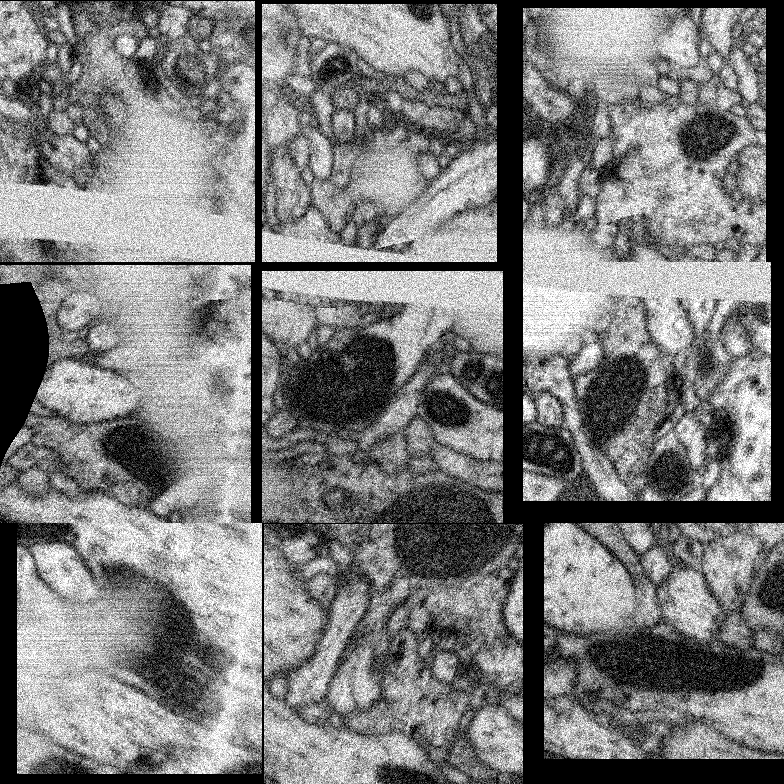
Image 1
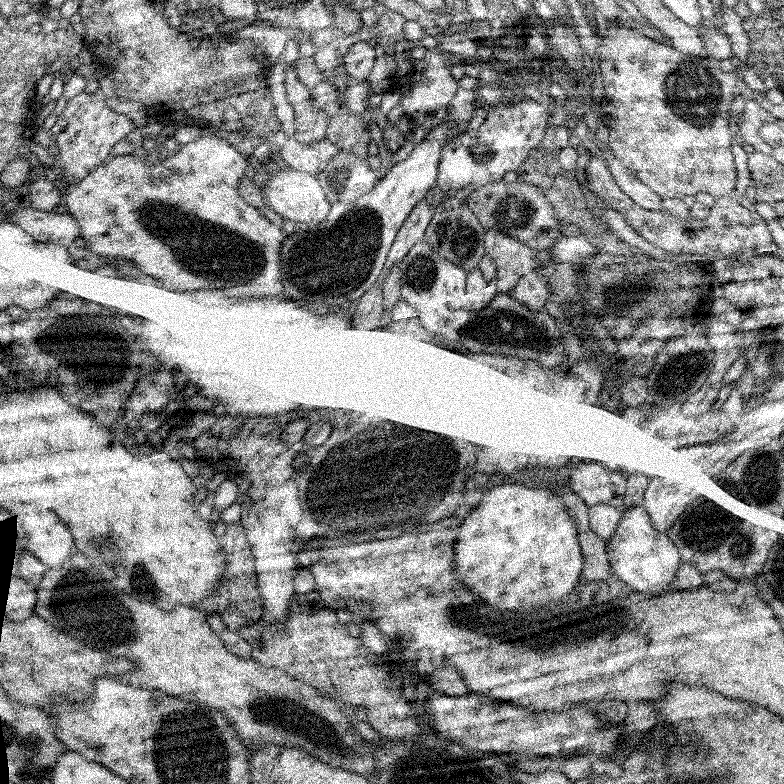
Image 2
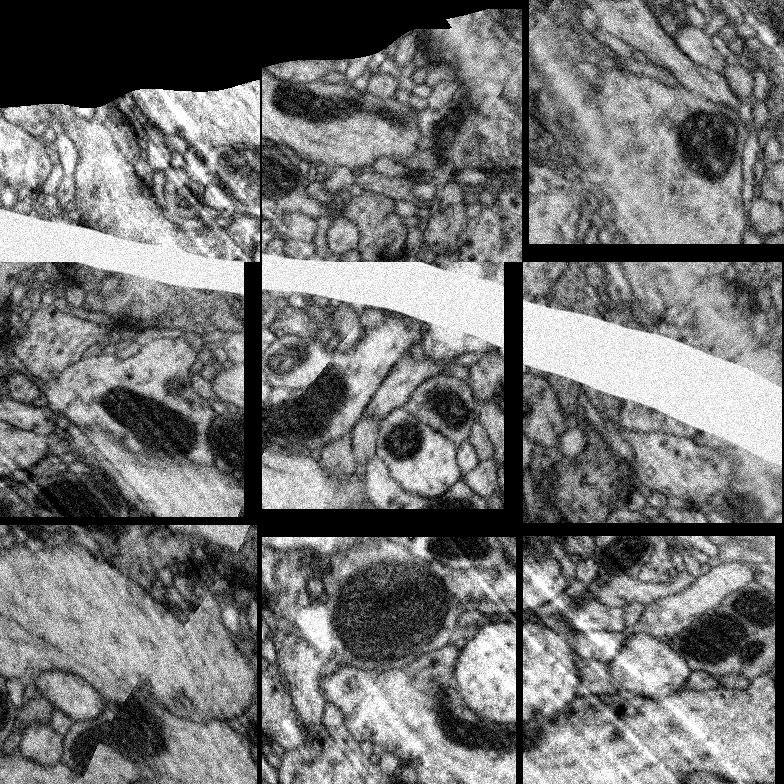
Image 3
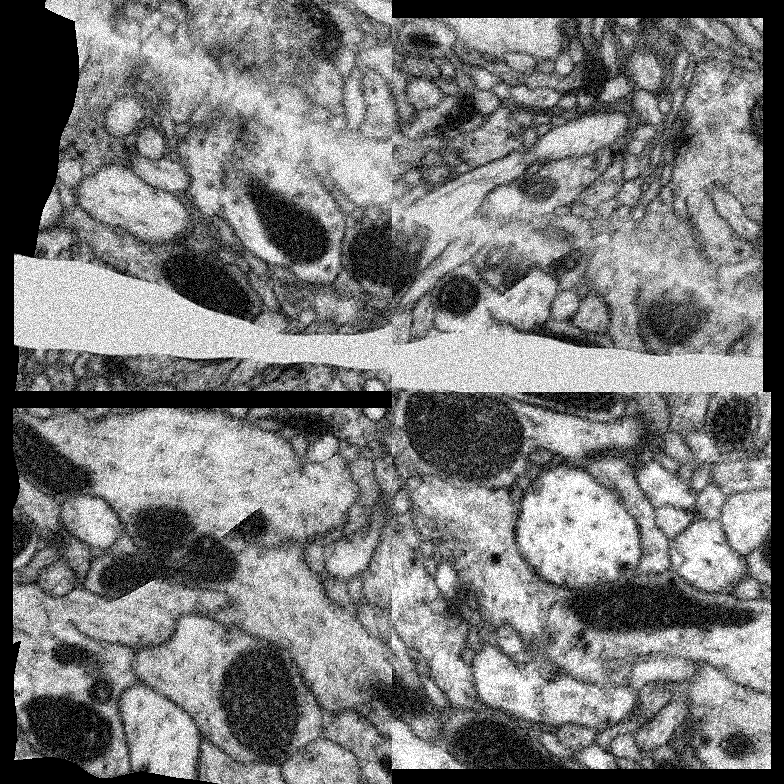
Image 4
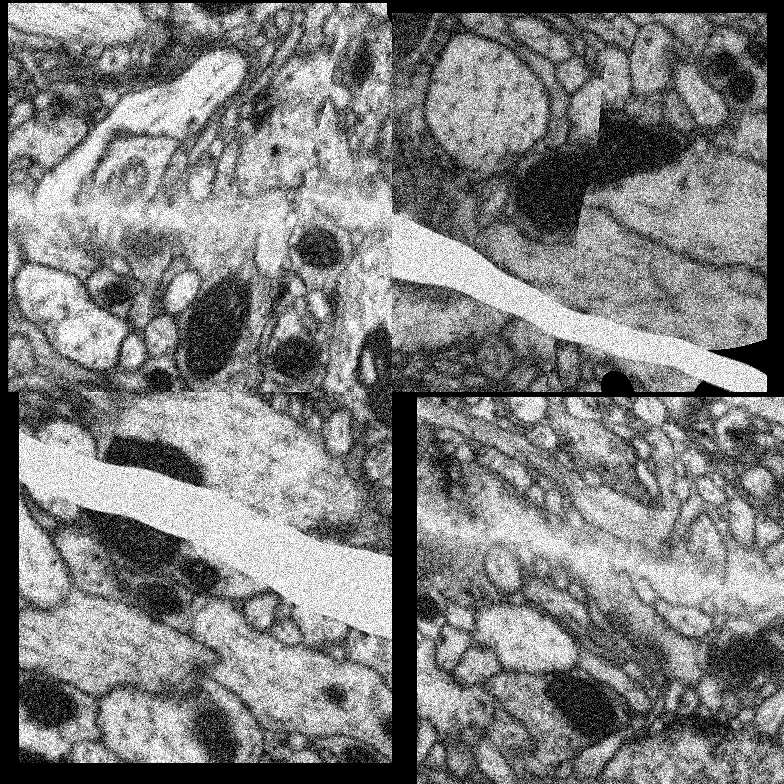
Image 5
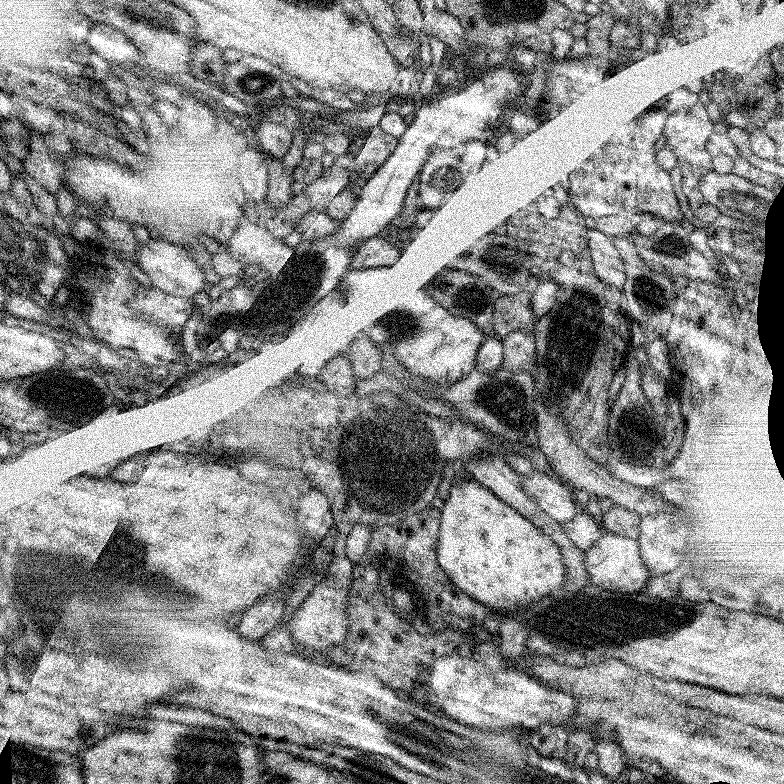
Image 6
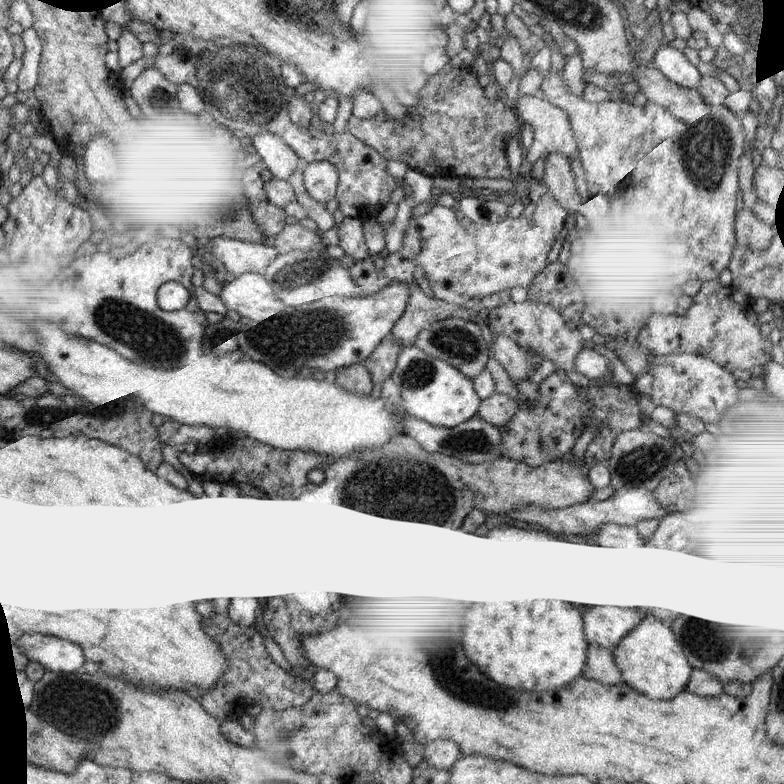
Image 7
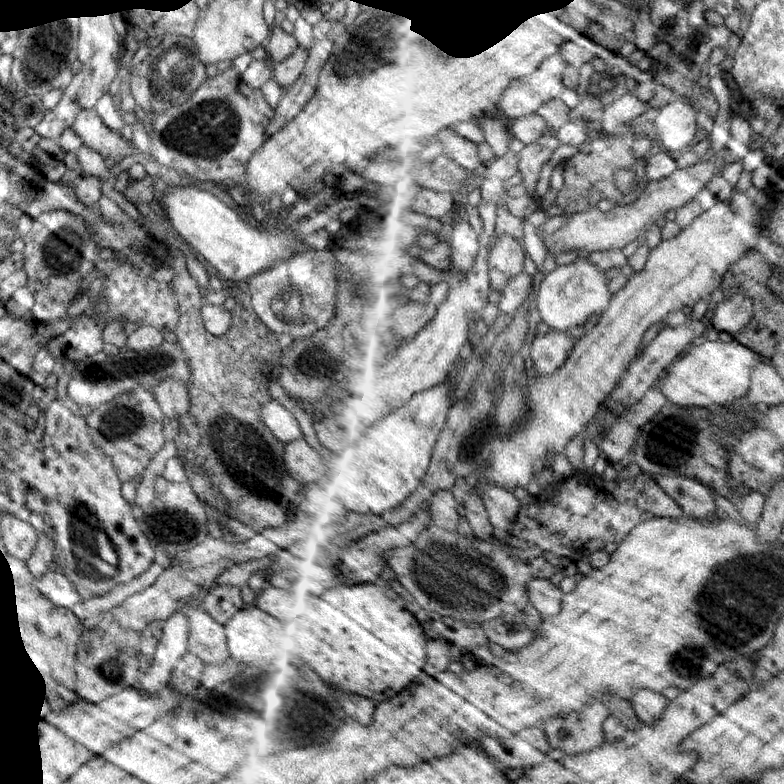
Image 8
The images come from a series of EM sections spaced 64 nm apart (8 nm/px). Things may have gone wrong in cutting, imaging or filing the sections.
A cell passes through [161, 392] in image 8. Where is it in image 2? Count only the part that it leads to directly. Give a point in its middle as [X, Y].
[740, 235]

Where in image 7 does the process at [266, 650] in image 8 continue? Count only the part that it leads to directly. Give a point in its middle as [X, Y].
[652, 659]

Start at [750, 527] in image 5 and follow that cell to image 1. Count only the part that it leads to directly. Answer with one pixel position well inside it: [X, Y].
[321, 161]

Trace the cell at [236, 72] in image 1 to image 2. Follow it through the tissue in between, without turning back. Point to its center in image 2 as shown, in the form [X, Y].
[236, 6]

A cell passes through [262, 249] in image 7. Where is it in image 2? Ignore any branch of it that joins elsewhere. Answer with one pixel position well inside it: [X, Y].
[312, 160]

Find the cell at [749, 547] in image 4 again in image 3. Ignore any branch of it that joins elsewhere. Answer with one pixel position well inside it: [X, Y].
[664, 619]

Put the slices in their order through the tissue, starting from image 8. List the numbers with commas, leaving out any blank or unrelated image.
8, 5, 6, 1, 4, 2, 3, 7

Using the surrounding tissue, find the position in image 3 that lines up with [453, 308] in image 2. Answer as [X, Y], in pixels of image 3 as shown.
[409, 493]

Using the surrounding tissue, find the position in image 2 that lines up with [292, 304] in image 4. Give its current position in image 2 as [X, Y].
[182, 365]

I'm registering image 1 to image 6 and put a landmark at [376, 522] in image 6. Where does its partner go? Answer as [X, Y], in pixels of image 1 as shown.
[430, 586]

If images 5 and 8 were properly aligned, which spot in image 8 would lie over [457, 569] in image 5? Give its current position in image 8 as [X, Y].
[778, 301]

